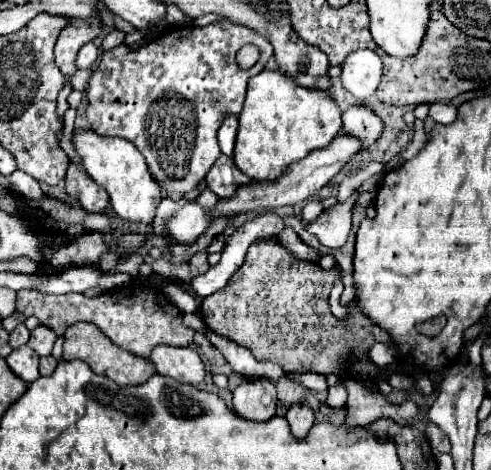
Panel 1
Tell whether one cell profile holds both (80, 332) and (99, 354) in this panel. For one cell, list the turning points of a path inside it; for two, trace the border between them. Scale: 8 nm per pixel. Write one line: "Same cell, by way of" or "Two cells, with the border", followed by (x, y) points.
Same cell, by way of (94, 341)

